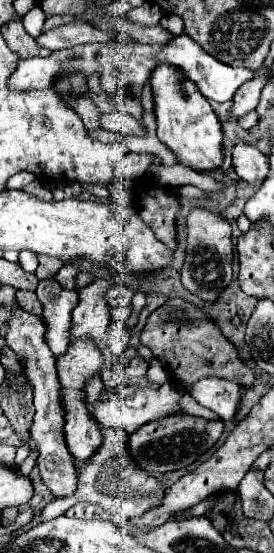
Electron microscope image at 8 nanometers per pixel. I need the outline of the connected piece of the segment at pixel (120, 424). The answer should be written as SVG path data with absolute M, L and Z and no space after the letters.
M166 384L160 388L142 388L142 386L122 386L118 390L106 390L104 398L100 398L100 402L88 406L90 414L94 414L96 422L100 422L100 426L112 426L118 430L126 430L126 434L132 434L134 430L138 430L142 424L156 420L156 418L164 418L172 412L182 412L178 406L178 398L180 398L180 388L174 384Z

